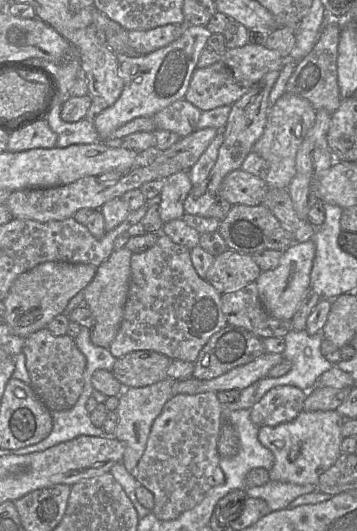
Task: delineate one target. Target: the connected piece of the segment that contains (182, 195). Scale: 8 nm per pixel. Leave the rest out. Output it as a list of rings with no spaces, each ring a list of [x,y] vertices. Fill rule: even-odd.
[[[178,171],[164,179],[163,188],[158,196],[162,223],[182,219],[185,214],[184,201],[192,189],[189,173]]]

